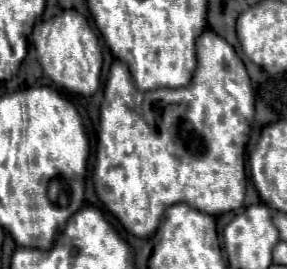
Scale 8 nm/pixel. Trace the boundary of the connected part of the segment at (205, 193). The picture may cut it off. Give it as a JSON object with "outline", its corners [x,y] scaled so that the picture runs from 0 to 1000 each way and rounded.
{"outline":[[[718,108],[683,145],[690,257],[655,323],[544,331],[488,346],[453,286],[439,234],[397,227],[348,390],[348,494],[328,621],[328,695],[369,777],[411,807],[432,851],[474,881],[523,888],[578,770],[606,755],[655,755],[662,770],[774,799],[822,784],[850,755],[857,651],[850,554],[889,420],[889,349],[864,264],[822,190],[746,115]]]}

